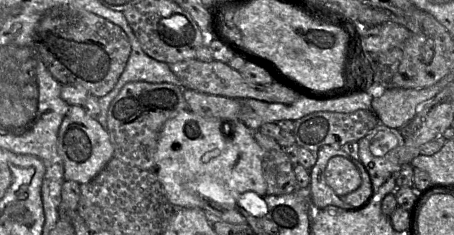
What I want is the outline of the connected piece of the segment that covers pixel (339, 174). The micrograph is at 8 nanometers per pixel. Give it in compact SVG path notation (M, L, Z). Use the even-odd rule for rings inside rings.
M343 156L330 158L325 167L324 177L327 185L339 197L355 191L361 184L358 168Z

